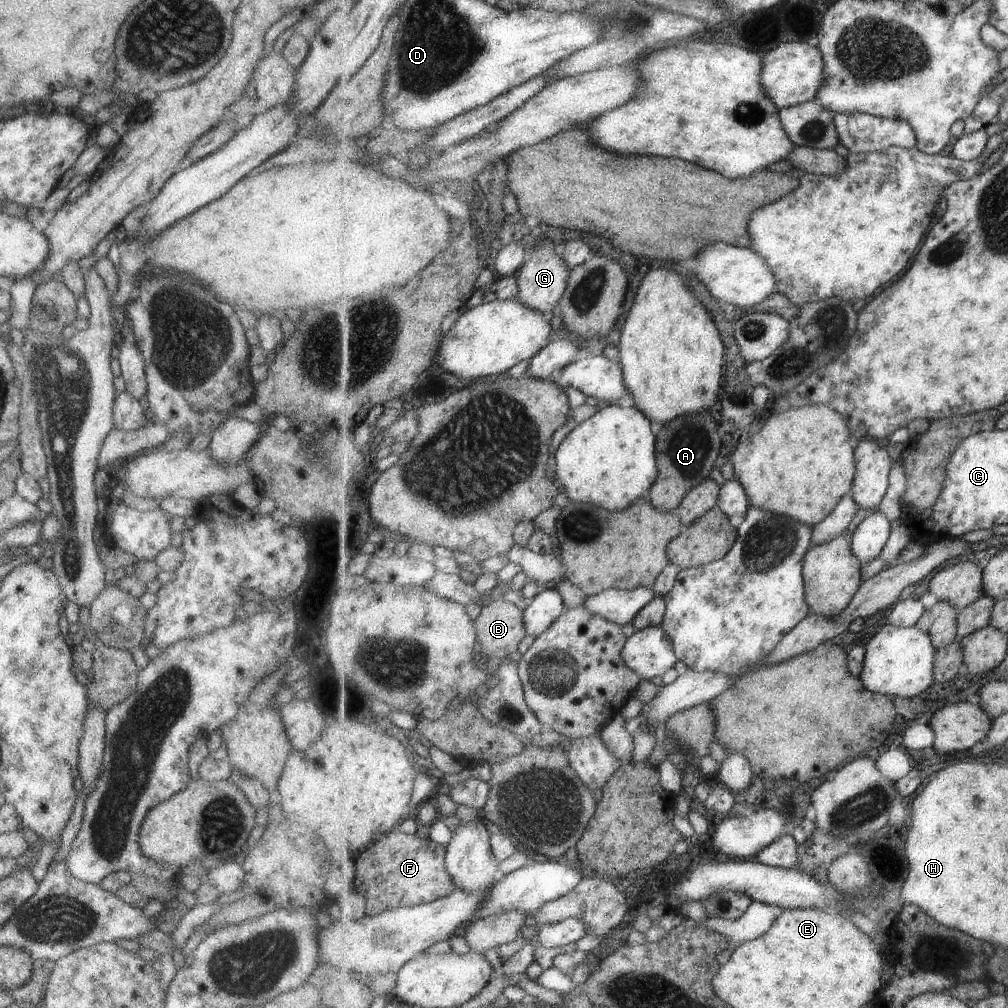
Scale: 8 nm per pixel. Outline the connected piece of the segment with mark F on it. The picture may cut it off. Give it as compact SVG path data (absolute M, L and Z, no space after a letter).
M393 831L355 855L354 888L366 896L366 914L375 916L387 909L412 907L450 896L457 888L446 865L448 846Z

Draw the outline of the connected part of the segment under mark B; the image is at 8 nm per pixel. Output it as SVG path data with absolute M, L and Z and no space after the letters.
M501 597L483 606L474 624L481 650L485 655L500 660L507 659L511 652L517 652L526 635L524 610Z

